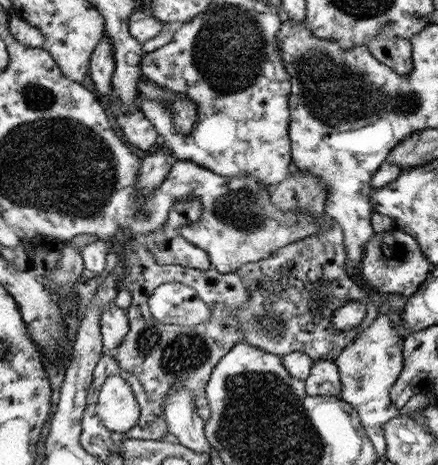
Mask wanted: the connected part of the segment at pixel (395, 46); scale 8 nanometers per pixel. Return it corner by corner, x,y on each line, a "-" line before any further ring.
375,37
367,45
371,53
384,65
407,78
413,68
413,48
411,42
401,37
382,39

